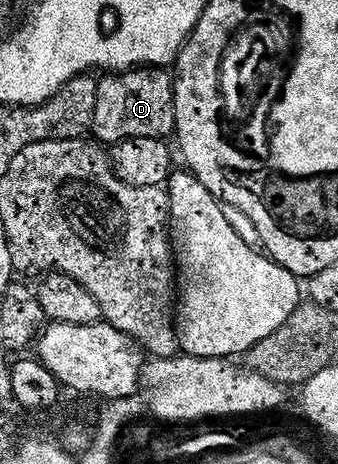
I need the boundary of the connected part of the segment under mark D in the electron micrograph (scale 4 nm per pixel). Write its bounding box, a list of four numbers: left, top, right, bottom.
[91,67,176,145]

